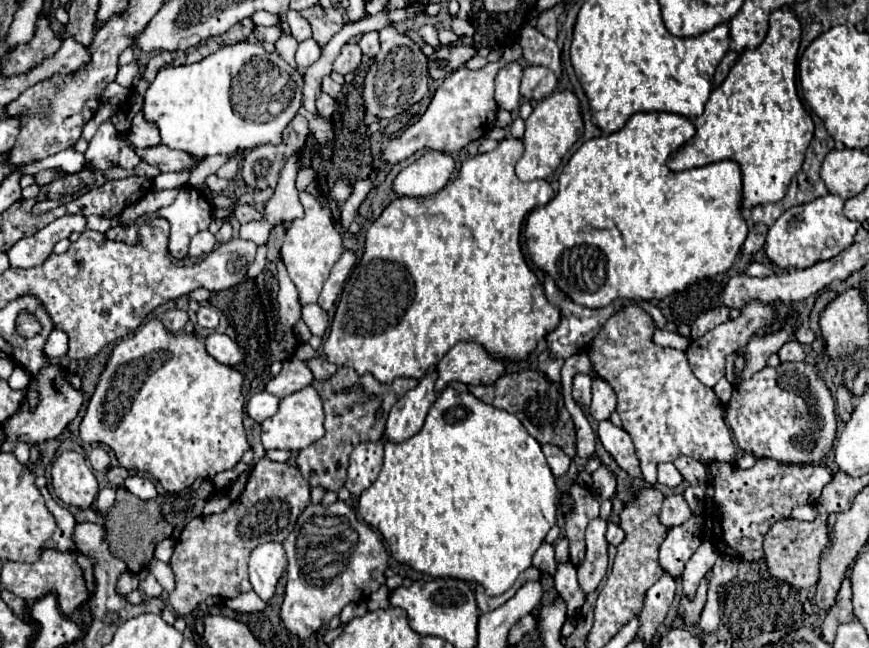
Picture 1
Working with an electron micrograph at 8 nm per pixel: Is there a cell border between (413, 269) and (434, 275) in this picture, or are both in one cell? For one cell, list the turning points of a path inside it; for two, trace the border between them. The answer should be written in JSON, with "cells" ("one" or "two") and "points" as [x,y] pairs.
{"cells":"one","points":[[423,272]]}

